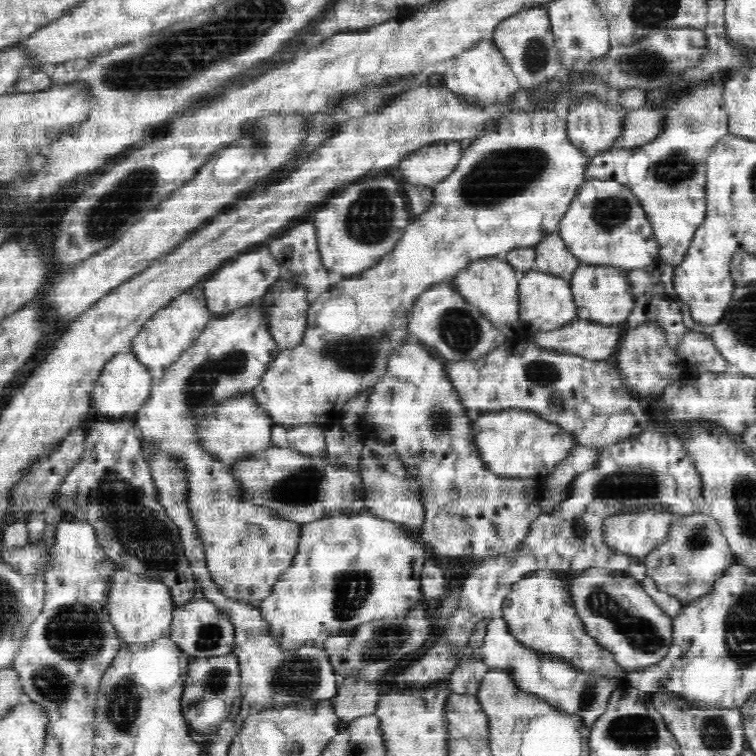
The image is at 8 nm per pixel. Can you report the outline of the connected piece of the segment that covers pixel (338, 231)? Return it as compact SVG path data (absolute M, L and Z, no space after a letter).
M394 176L360 178L340 192L334 191L334 196L325 200L313 221L317 228L318 248L328 270L357 276L392 252L410 224L410 206L404 189L404 184L398 184Z

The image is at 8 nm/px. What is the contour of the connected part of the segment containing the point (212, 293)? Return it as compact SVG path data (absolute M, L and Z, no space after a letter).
M255 246L238 253L207 276L204 279L206 282L202 282L207 307L216 316L228 314L231 310L246 306L248 302L265 296L279 280L282 270L281 263L276 260L268 246Z

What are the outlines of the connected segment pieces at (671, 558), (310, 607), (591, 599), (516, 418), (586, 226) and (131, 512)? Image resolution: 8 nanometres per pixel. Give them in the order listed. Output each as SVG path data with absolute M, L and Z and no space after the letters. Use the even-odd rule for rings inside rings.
M702 512L678 516L668 536L642 558L647 576L655 580L657 587L678 597L684 604L708 594L716 579L736 560L736 556L730 552L720 523L710 514Z
M362 510L360 513L346 515L337 513L333 516L322 518L321 520L307 523L302 525L302 534L300 534L300 540L298 545L300 548L296 550L296 556L292 558L292 564L278 576L278 580L272 587L272 592L260 602L260 614L262 619L266 622L266 629L268 629L268 635L274 639L274 643L278 647L285 651L298 651L303 646L308 646L310 642L318 643L318 640L330 636L330 634L336 634L336 632L344 632L344 630L350 630L350 628L356 628L356 626L368 624L372 621L386 620L386 619L400 619L406 620L407 616L426 601L426 597L423 595L421 589L421 572L422 566L424 566L424 544L415 540L413 537L409 537L406 530L396 522L382 519L374 514L368 512L368 510Z
M588 569L580 572L572 572L569 575L571 591L574 594L574 606L577 613L586 624L588 634L592 634L596 640L614 655L618 667L624 672L632 672L647 669L650 666L664 661L671 651L673 643L673 618L655 601L651 594L643 587L641 580L629 573L610 571L608 569Z
M521 409L475 415L476 445L484 455L484 462L490 470L504 477L537 477L550 474L576 450L580 443L575 434L560 427L558 423L542 418L538 413Z
M590 178L588 182L584 182L583 187L568 207L564 218L560 221L558 229L566 246L578 257L581 263L607 264L631 270L648 266L660 258L660 245L643 203L628 185L617 182L613 178ZM608 242L618 244L614 252L606 250Z
M124 418L120 420L97 422L92 424L89 428L86 428L83 454L81 455L80 460L78 460L78 462L66 473L66 476L59 487L56 507L60 510L65 519L86 519L90 521L96 529L97 541L104 547L106 554L116 562L116 566L119 566L120 570L160 579L164 584L171 587L171 593L175 604L185 604L200 595L199 582L197 576L194 574L191 562L186 556L185 548L179 533L179 527L172 521L172 518L167 514L166 509L158 502L156 485L154 485L147 460L148 456L146 450L144 450L144 445L141 443L140 436L141 430L138 423L134 422L134 420L126 420L126 422L124 422Z

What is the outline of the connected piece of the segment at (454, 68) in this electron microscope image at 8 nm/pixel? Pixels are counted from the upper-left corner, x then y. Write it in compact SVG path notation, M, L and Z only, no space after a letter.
M489 33L476 45L460 52L454 58L452 66L448 67L442 75L443 86L448 87L456 94L463 95L468 102L475 102L480 106L504 102L508 95L520 85L503 52L492 42L493 34Z

